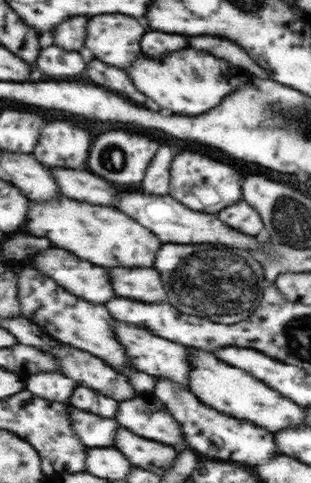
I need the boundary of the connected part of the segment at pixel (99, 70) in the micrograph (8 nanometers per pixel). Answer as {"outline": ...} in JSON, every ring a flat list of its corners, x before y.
{"outline":[[96,58,88,65,88,74,90,78,98,85,112,89,116,93,132,98,134,102,160,112,160,104,156,104,152,98,148,98,146,94,140,92,140,88,134,84,134,80,130,78,130,73,124,72,122,68,108,64,102,59]]}

